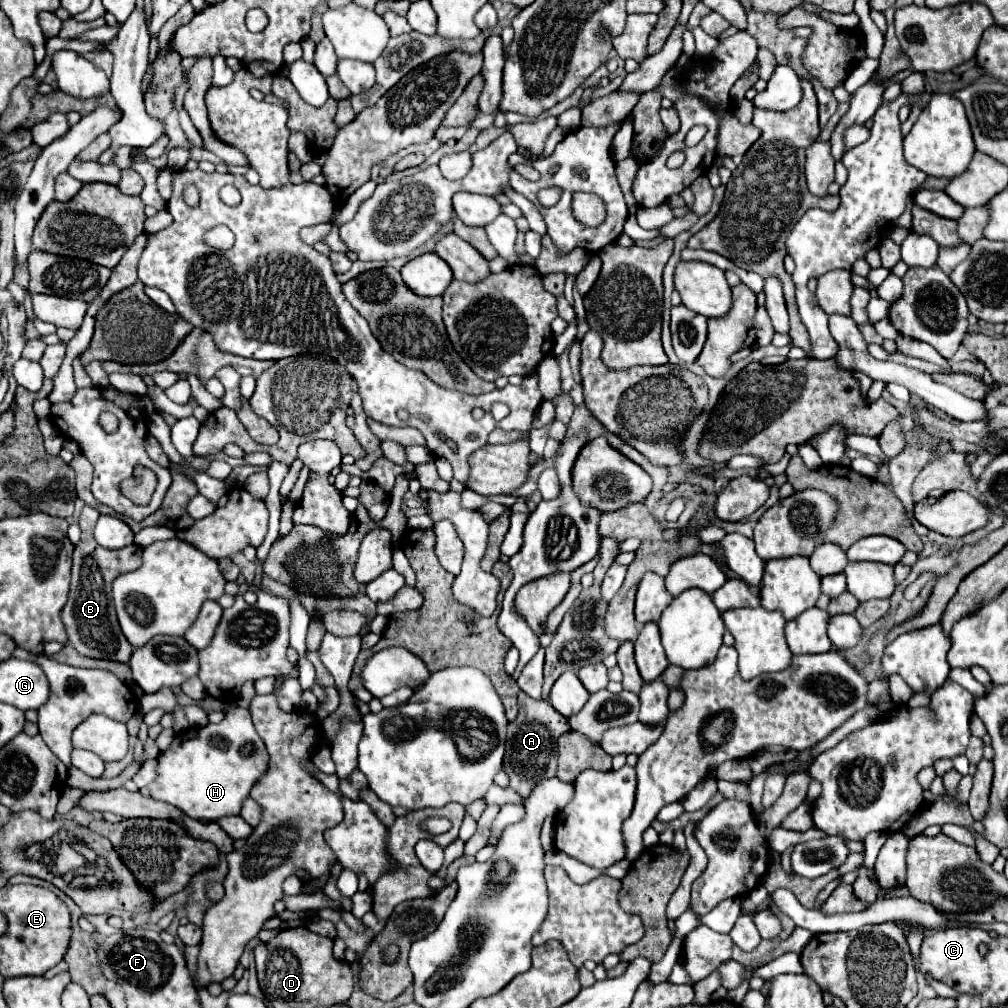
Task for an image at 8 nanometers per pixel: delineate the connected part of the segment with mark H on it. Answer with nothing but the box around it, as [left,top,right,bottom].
[150,707,268,821]

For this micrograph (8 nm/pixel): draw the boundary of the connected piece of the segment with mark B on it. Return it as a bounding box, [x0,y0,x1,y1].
[62,505,142,663]

